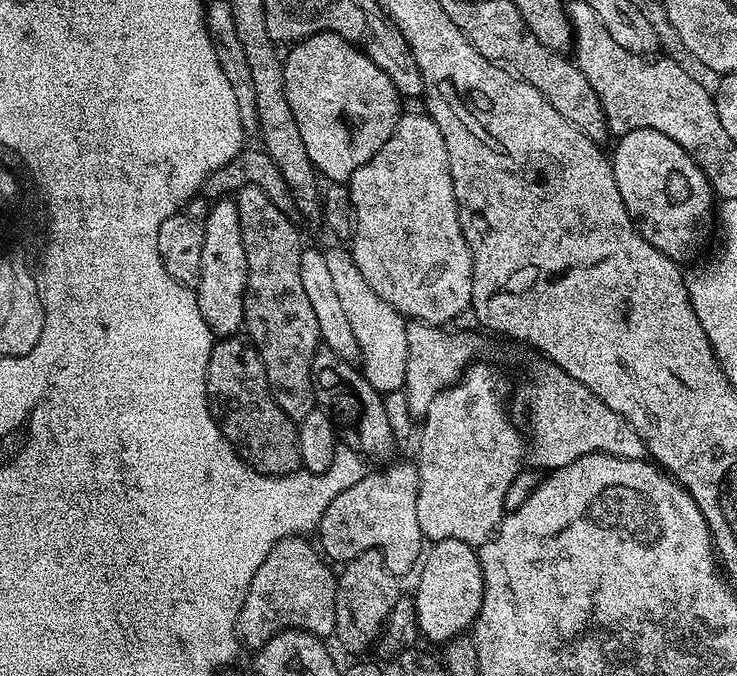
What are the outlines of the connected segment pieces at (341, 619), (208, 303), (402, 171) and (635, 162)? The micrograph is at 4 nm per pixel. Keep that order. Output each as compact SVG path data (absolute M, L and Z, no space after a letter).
M376 548L358 554L341 568L344 569L339 569L336 578L336 631L334 636L335 639L340 639L340 644L346 651L364 652L368 647L371 649L380 640L388 615L394 610L394 604L402 595L402 589L400 589L399 582L396 581L399 580L397 573L389 570L384 561L384 555Z
M217 199L211 205L208 216L203 217L202 223L204 237L202 238L202 266L200 267L198 281L200 313L202 318L206 318L206 326L210 326L213 337L232 338L241 331L244 323L244 293L248 283L248 263L246 262L246 250L242 242L242 222L238 222L238 206L235 199Z
M427 114L401 115L395 130L382 146L382 150L378 150L378 154L374 154L374 158L370 158L370 162L366 162L358 170L354 170L352 179L347 181L347 186L348 198L354 213L350 251L358 270L362 270L362 278L366 278L366 282L370 282L374 294L378 294L378 298L390 302L390 306L394 306L394 310L398 310L401 316L412 322L448 326L451 325L450 322L455 316L460 316L463 312L467 313L472 303L472 251L468 248L466 238L462 234L460 215L454 198L454 182L450 178L450 162L446 158L446 142L442 142L442 134L433 120Z
M630 130L616 143L616 156L614 155L614 182L618 182L618 194L622 194L622 202L626 202L626 210L630 218L640 229L642 238L650 242L659 252L667 256L680 258L687 250L688 244L696 240L696 220L704 220L708 211L714 208L714 193L703 170L694 163L674 142L674 138L666 138L666 134L658 134L658 130Z

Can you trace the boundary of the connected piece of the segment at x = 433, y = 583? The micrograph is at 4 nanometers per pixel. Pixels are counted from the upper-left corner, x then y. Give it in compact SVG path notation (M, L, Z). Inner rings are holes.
M442 539L435 541L429 548L430 552L425 553L420 576L414 591L416 603L416 621L419 633L440 644L447 643L455 636L463 635L475 623L477 614L480 613L482 594L484 593L484 579L477 549L466 542L457 539Z

